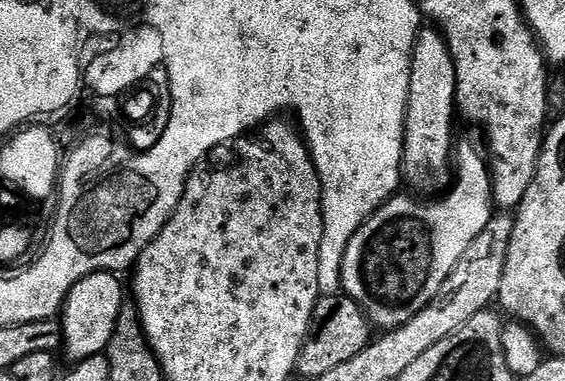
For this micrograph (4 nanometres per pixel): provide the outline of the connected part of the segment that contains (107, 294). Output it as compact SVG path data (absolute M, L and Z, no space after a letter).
M114 272L89 274L70 289L66 304L60 311L62 345L64 354L67 354L70 360L79 362L101 354L112 340L112 332L116 328L116 320L120 316L120 308L124 301L118 278L119 275Z

